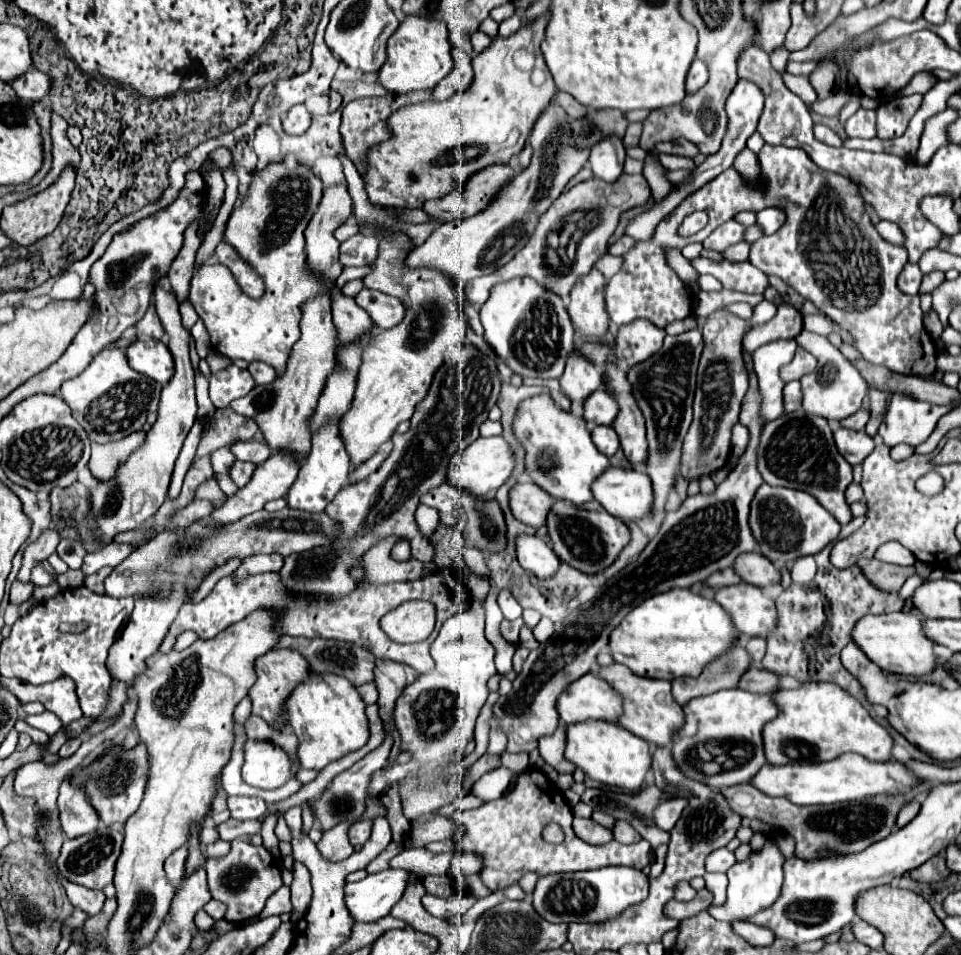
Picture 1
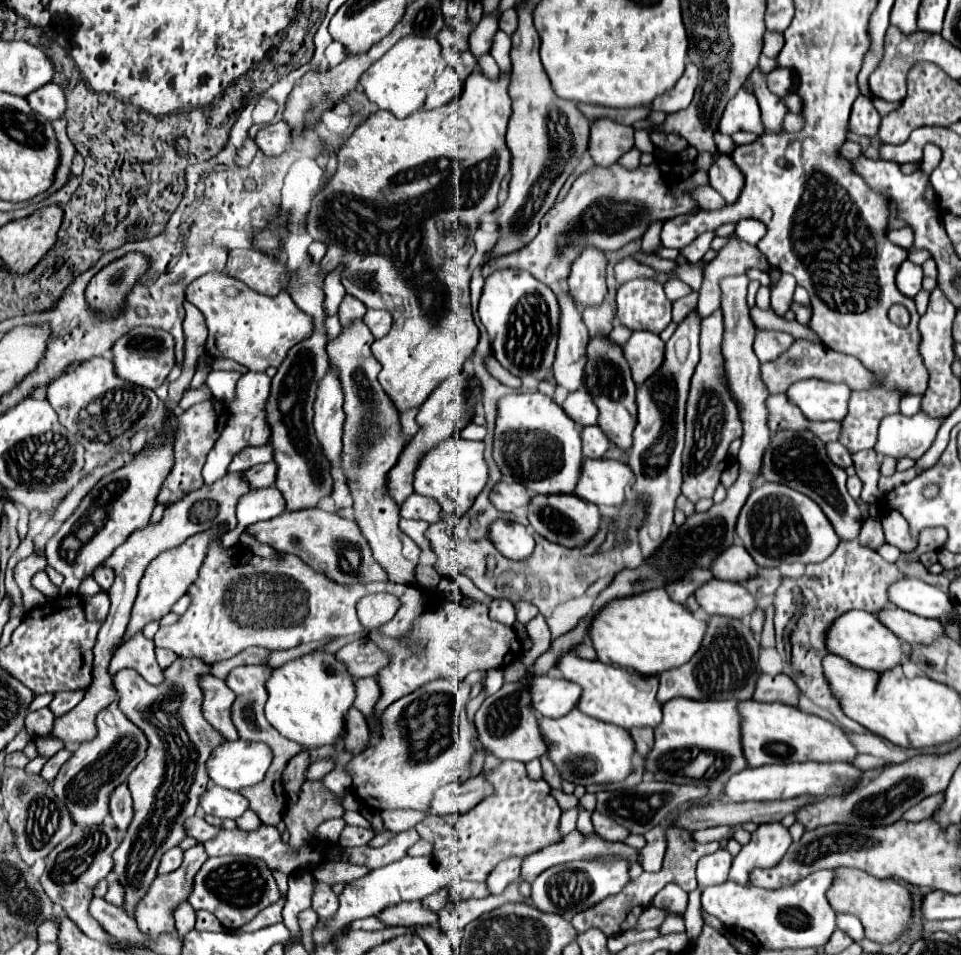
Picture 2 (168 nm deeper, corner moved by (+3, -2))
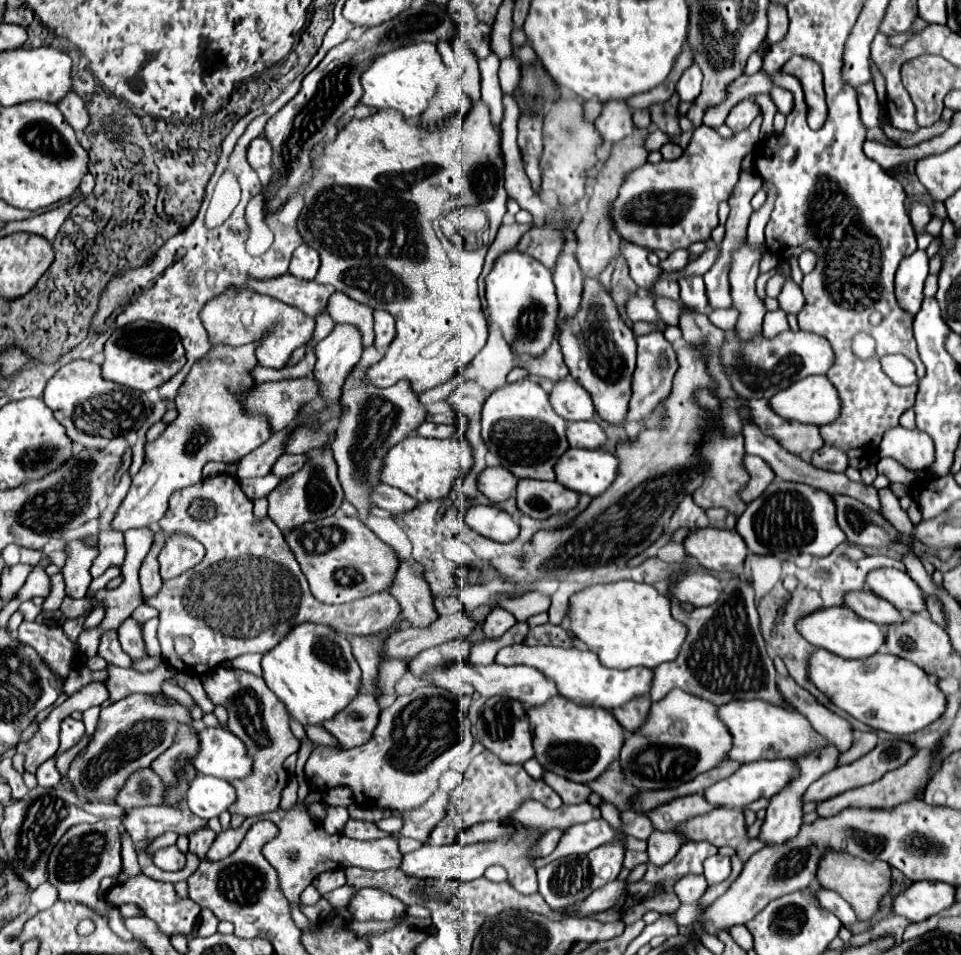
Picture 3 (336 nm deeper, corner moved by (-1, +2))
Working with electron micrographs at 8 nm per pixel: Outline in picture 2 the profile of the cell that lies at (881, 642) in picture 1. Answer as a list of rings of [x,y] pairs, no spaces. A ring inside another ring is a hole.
[[[848,611],[840,615],[828,631],[826,645],[830,653],[836,653],[854,665],[862,669],[872,669],[876,673],[890,671],[892,667],[902,665],[902,659],[908,657],[908,653],[904,653],[902,641],[892,631],[888,631],[888,627],[884,627],[884,623],[880,623],[874,613],[868,611]]]

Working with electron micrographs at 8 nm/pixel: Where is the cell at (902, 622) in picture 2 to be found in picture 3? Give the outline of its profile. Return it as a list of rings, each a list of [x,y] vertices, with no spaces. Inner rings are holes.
[[[856,591],[844,595],[844,607],[852,609],[856,615],[878,623],[878,625],[890,625],[890,623],[902,623],[902,615],[896,611],[896,607],[880,597],[876,597],[870,591]]]

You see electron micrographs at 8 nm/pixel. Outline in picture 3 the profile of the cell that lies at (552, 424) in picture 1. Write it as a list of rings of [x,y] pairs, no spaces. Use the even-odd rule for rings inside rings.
[[[516,381],[516,383],[506,383],[504,387],[500,387],[498,391],[494,391],[482,407],[482,439],[488,447],[488,451],[492,455],[496,455],[502,463],[502,467],[506,467],[510,473],[514,473],[520,479],[546,479],[546,481],[554,481],[554,463],[560,459],[560,455],[570,447],[566,441],[566,421],[560,419],[550,401],[548,401],[548,393],[544,393],[544,389],[530,381]]]

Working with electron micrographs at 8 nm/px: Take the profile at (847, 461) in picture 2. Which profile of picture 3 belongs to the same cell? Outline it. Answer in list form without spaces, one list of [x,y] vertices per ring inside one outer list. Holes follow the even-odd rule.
[[[824,445],[822,449],[818,449],[810,463],[814,467],[820,467],[820,469],[828,469],[828,471],[844,471],[848,467],[848,457],[842,449],[836,449],[836,447],[830,447],[830,445]]]

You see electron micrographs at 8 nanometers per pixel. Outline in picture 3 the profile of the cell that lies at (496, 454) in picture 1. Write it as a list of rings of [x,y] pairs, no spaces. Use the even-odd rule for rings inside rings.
[[[408,437],[402,443],[390,447],[390,451],[384,455],[380,481],[398,487],[416,501],[432,501],[446,497],[452,491],[454,481],[460,475],[466,477],[470,467],[472,467],[472,449],[466,441]]]

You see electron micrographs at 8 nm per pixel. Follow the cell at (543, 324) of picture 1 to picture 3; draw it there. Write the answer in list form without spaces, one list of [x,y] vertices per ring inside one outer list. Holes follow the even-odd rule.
[[[510,249],[502,253],[486,277],[486,301],[490,319],[502,329],[506,343],[518,355],[542,355],[556,337],[558,301],[552,283],[552,271],[530,255]]]

